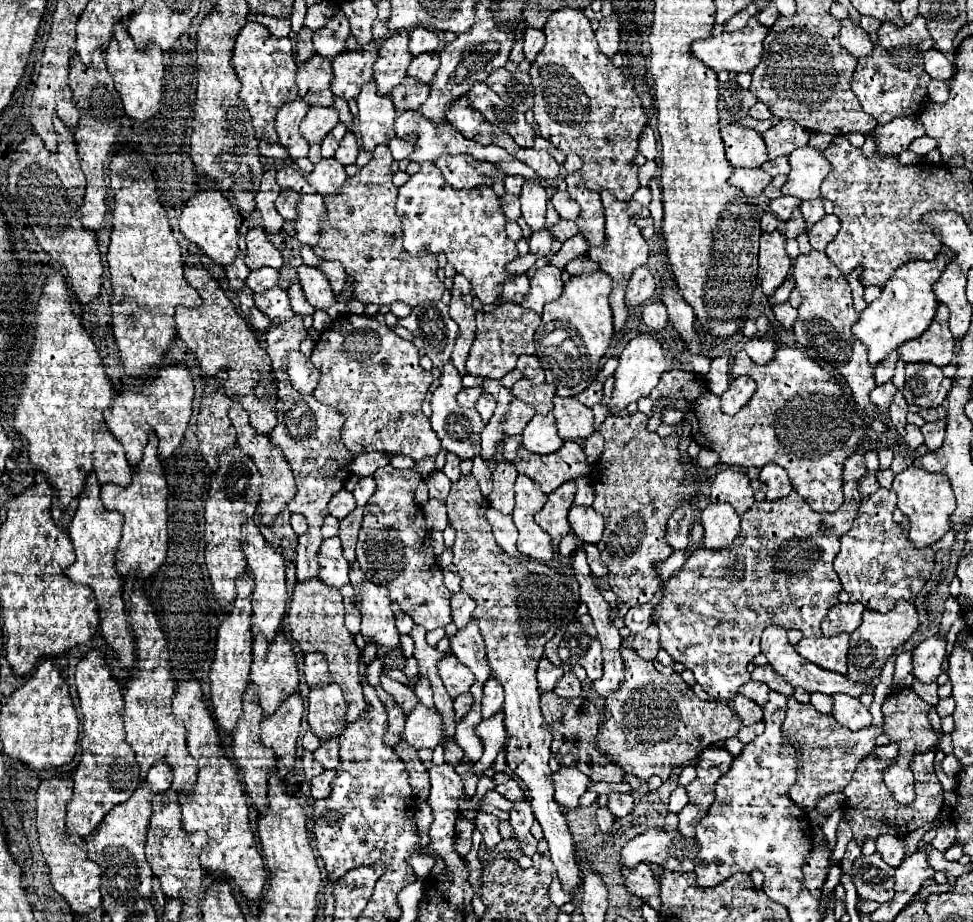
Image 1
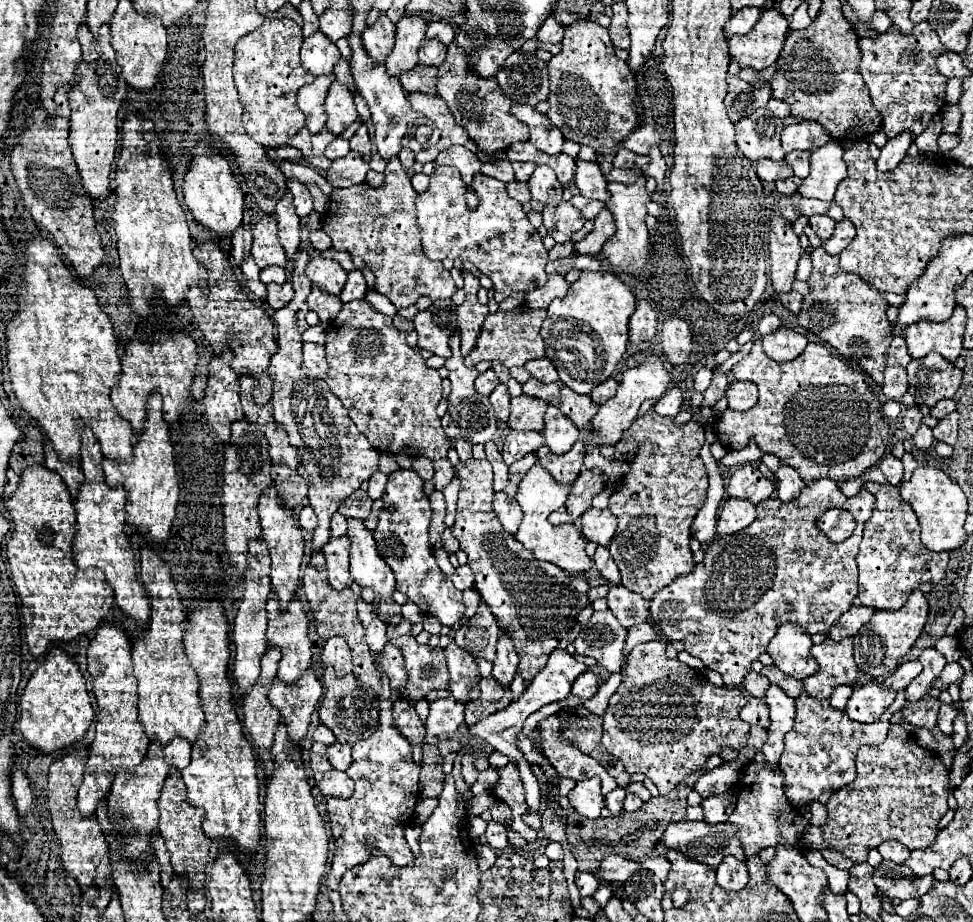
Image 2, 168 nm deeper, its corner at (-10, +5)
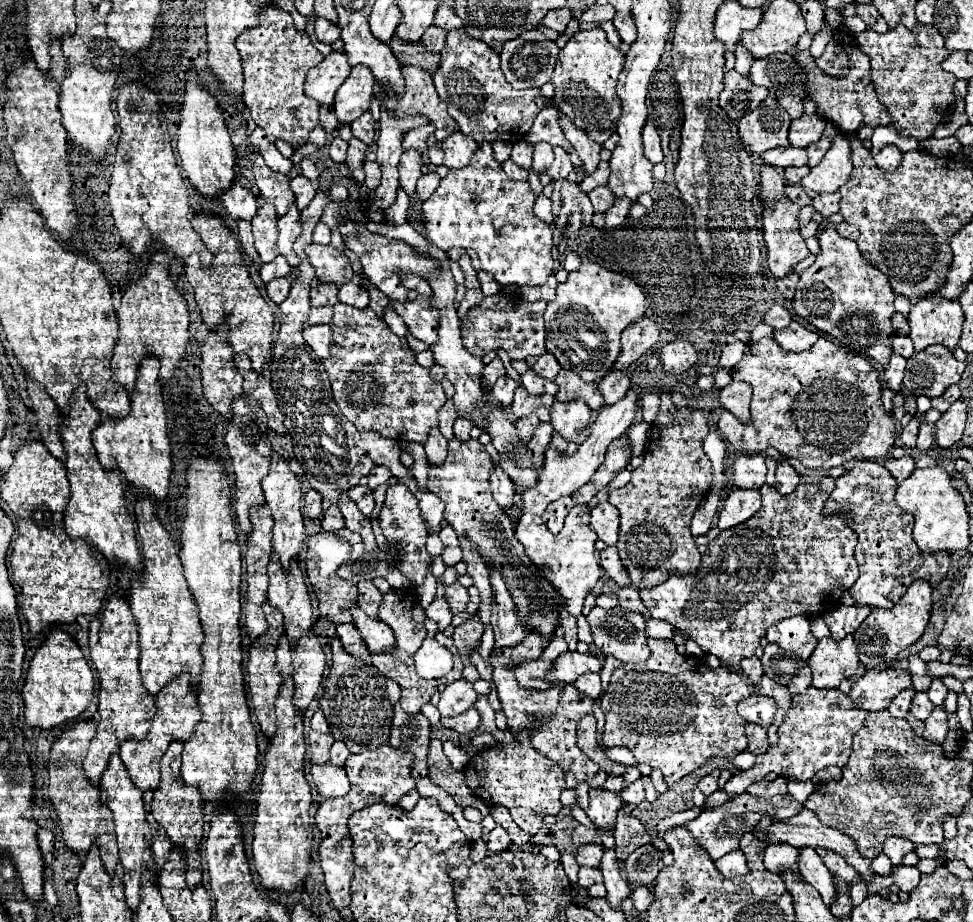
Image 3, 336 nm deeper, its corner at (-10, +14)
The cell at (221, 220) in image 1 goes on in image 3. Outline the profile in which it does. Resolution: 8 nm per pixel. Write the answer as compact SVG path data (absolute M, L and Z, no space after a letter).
M188 70L188 80L184 88L182 108L180 108L180 126L178 126L178 142L176 142L182 168L188 174L192 186L206 198L216 198L218 192L228 190L234 180L234 146L230 142L230 134L222 116L222 110L214 96L200 84L196 72Z

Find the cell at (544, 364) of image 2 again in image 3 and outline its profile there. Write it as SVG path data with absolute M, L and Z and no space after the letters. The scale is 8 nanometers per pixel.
M546 352L546 354L542 354L542 356L528 358L526 362L530 364L530 368L532 368L538 376L542 376L542 378L546 378L546 380L554 380L556 374L560 372L560 364L558 364L558 360L556 360L550 352Z

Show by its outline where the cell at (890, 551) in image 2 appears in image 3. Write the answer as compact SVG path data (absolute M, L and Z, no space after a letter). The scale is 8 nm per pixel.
M862 460L856 462L850 470L846 470L840 478L836 478L836 488L832 490L832 500L824 506L824 516L844 514L848 516L848 526L858 534L856 560L860 568L860 576L856 584L848 590L854 598L854 604L868 604L870 608L890 610L898 604L898 600L906 594L908 586L922 578L932 586L946 578L950 568L950 554L936 552L924 554L918 550L912 540L912 524L914 518L904 512L896 500L896 480L884 468L882 462Z

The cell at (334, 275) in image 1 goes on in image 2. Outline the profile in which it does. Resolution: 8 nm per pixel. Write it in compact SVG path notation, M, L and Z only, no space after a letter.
M360 269L348 271L348 281L340 293L340 301L348 303L352 299L362 299L364 293L366 293L366 279L364 279L362 271Z

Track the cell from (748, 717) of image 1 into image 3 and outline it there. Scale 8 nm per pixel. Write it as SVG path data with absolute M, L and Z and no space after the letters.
M752 694L750 698L746 698L738 704L738 714L746 722L752 722L752 724L758 724L764 728L768 728L774 722L774 712L776 712L776 704L768 696Z

